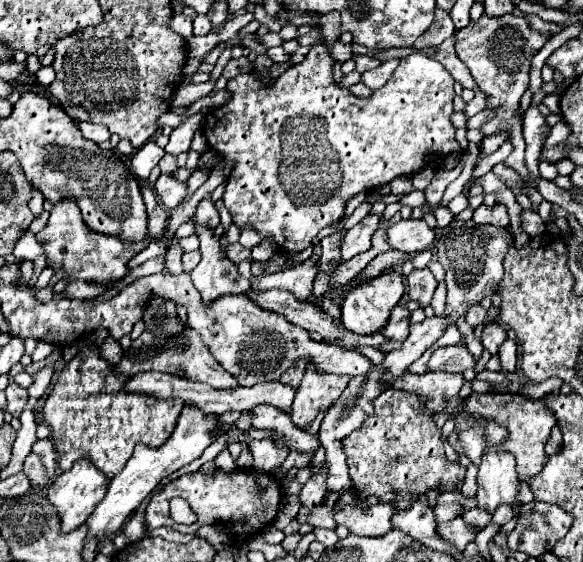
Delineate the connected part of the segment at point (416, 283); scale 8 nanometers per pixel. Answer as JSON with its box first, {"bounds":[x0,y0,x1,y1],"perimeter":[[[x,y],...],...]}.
{"bounds":[406,268,438,308],"perimeter":[[[428,268],[424,270],[414,270],[408,278],[406,278],[406,288],[408,288],[408,296],[412,300],[416,300],[422,308],[426,308],[432,300],[432,294],[436,290],[438,282],[432,276],[432,272]]]}

